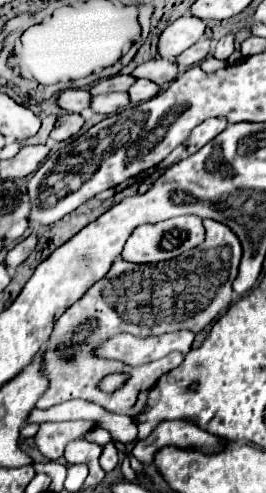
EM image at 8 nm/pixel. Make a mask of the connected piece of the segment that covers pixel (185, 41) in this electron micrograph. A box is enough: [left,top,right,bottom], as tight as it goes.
[159,16,205,60]

